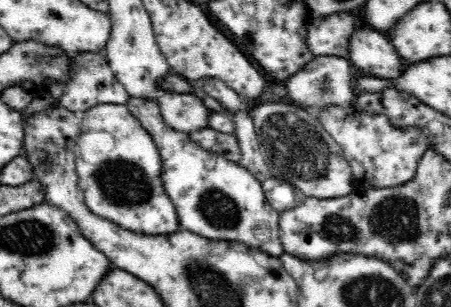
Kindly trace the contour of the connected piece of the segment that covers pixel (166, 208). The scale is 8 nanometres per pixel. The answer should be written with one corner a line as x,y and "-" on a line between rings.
97,104
81,113
76,138
75,167
78,185
91,214
106,218
132,233
147,235
170,234
180,230
176,206
170,201
161,179
161,158
157,146
141,122
123,104

